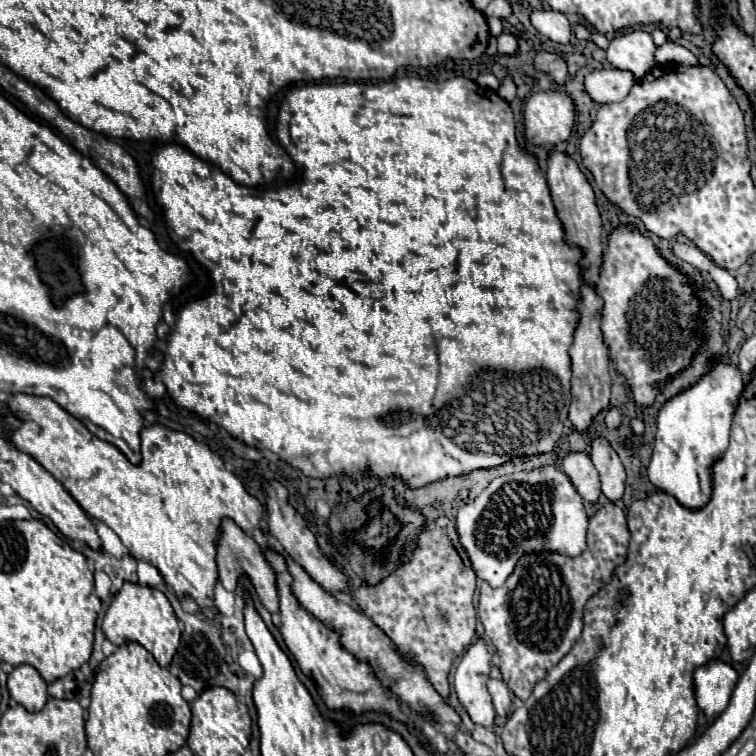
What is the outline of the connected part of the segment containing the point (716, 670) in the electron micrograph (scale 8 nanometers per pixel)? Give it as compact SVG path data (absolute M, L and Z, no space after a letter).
M711 660L695 670L695 696L707 718L715 718L727 708L737 680L737 670L721 660Z

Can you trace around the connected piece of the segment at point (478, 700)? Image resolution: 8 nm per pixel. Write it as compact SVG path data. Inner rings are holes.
M477 638L463 654L453 682L461 706L469 712L475 724L485 728L491 728L495 720L495 708L487 692L493 656L495 652L491 650L491 642L487 638Z

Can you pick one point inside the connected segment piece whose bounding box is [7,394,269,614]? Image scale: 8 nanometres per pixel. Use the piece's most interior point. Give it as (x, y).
(165, 509)

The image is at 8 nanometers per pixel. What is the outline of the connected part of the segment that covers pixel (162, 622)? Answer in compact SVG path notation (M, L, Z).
M125 582L123 588L115 594L115 598L103 618L101 628L115 646L121 646L127 642L139 642L153 654L153 658L161 666L169 666L181 638L181 623L175 616L173 606L167 600L167 596L149 586L139 586L139 584L131 584L131 582Z

